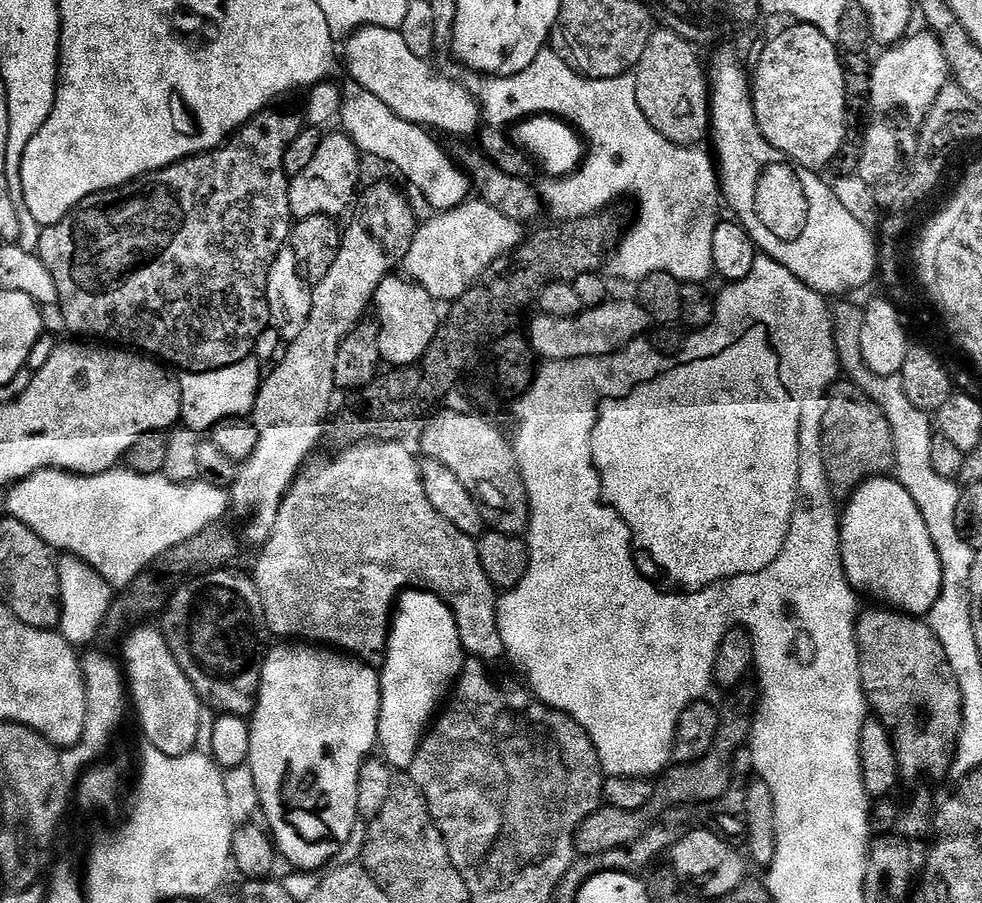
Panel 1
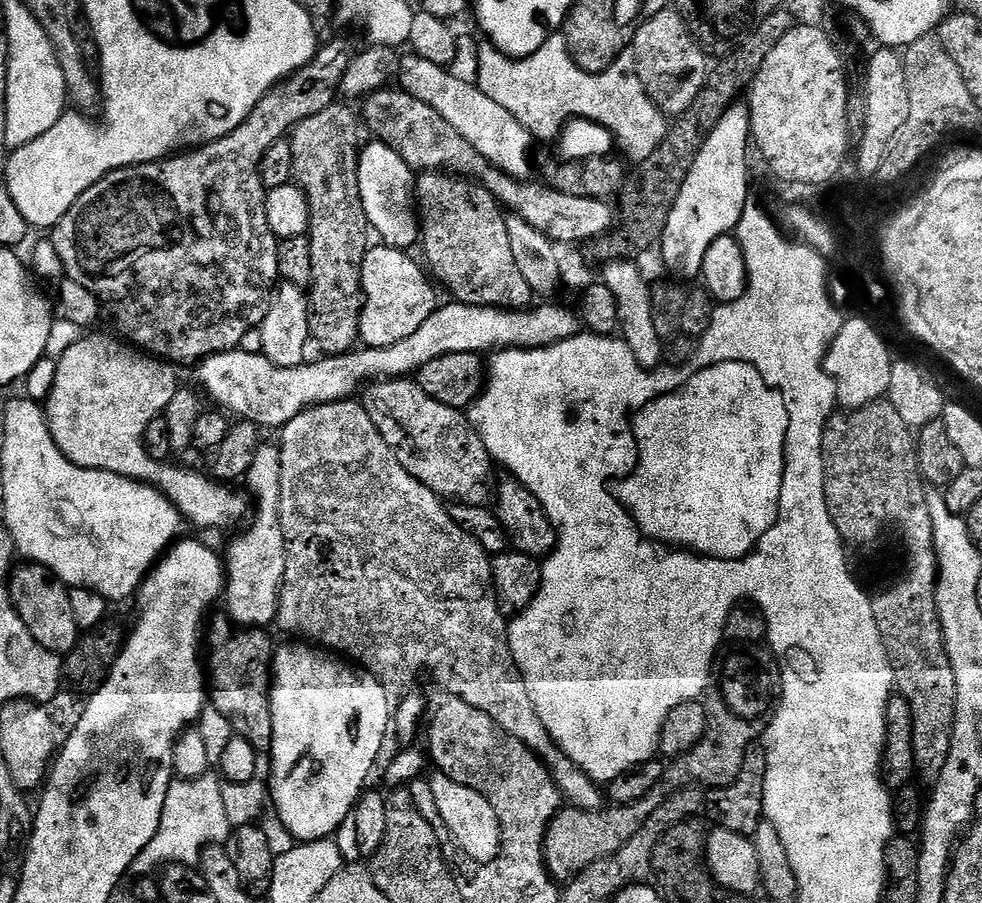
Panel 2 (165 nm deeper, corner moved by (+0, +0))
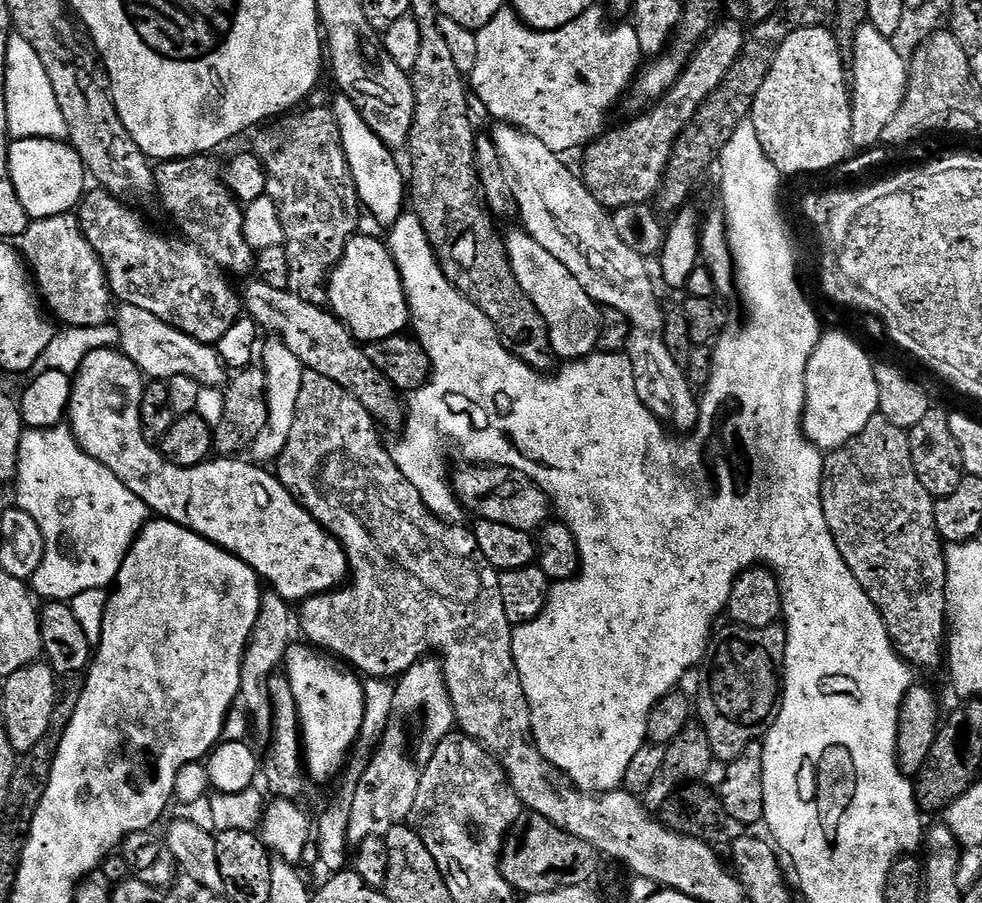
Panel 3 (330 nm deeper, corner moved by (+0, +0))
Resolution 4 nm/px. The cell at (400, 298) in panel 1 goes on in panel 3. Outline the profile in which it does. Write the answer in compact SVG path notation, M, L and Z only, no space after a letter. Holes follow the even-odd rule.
M357 234L348 241L344 259L328 278L328 304L332 315L340 319L361 345L382 338L399 336L409 327L408 298L392 252L383 239Z

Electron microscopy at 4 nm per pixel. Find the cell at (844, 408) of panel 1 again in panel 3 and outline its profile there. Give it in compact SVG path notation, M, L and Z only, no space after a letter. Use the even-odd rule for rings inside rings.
M877 418L868 423L862 434L835 449L824 461L822 502L838 550L854 578L858 578L858 586L866 590L870 602L879 610L896 652L905 663L917 669L928 670L939 664L941 667L946 656L950 620L948 595L944 593L948 573L944 561L945 545L934 522L936 500L926 486L918 482L914 470L908 432L886 419Z

